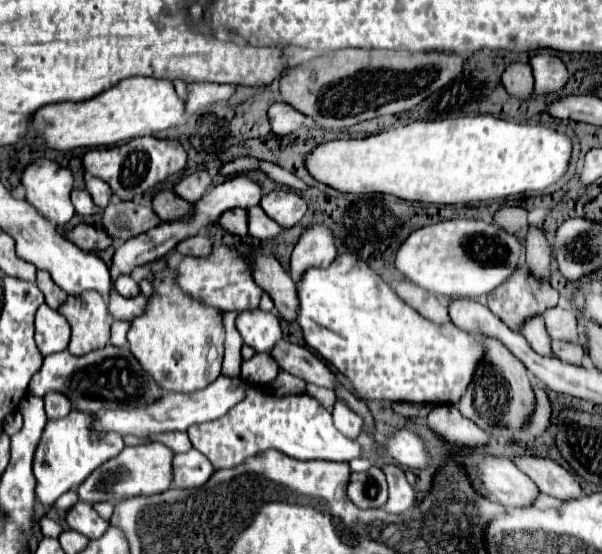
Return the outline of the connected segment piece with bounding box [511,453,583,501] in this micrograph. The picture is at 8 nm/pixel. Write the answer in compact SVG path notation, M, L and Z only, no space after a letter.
M513 455L511 461L523 469L525 475L533 479L533 483L539 487L541 493L547 493L557 499L569 499L569 497L581 497L583 491L575 477L565 471L559 463L547 459L547 457L535 457L535 455Z

